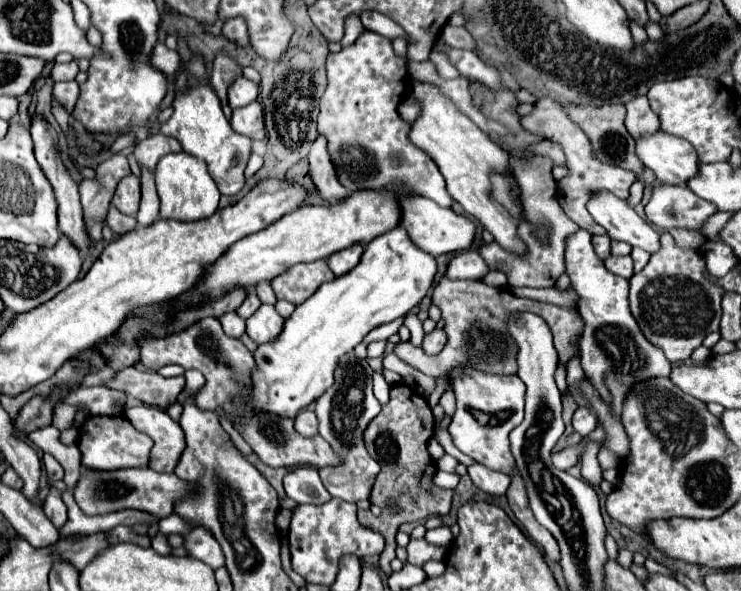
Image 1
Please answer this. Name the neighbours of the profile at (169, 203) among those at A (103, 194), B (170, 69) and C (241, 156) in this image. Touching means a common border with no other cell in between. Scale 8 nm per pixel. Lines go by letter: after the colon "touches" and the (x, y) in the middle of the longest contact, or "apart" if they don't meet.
A: apart
B: apart
C: touches (206, 169)

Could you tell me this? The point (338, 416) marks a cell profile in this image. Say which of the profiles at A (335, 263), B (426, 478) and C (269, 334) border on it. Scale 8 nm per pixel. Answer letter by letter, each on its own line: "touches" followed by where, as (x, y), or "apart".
A: apart
B: touches (364, 431)
C: apart

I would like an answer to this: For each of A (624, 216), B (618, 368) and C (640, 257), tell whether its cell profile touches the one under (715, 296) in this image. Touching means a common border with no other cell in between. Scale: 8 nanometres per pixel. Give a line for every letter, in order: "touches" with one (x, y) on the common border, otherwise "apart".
A: touches (659, 243)
B: touches (640, 327)
C: touches (644, 265)

